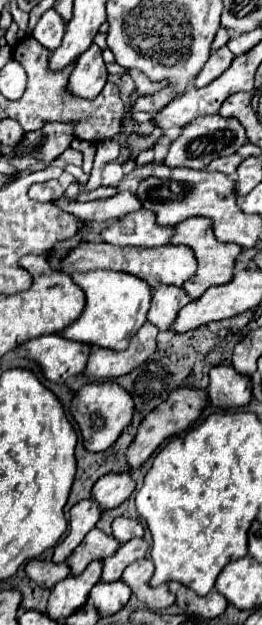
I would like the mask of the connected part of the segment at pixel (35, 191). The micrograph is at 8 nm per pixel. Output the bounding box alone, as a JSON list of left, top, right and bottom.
[29,179,63,201]

